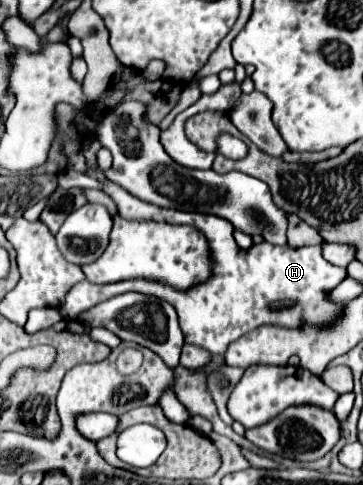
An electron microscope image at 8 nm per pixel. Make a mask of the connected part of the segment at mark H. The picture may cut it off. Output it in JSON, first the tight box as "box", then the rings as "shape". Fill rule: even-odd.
{"box":[60,168,346,372],"shape":[[[66,168],[60,172],[60,188],[96,188],[108,194],[116,206],[120,216],[126,218],[138,218],[138,220],[160,220],[160,222],[170,222],[170,224],[194,224],[202,228],[204,236],[210,242],[210,250],[214,256],[214,274],[212,282],[204,282],[196,288],[190,288],[188,292],[176,292],[174,288],[164,288],[164,284],[152,284],[152,280],[126,280],[120,284],[92,284],[88,280],[82,280],[70,288],[66,294],[66,300],[60,308],[64,318],[74,320],[80,312],[92,308],[94,304],[100,304],[112,296],[124,294],[124,292],[140,292],[146,296],[156,296],[166,300],[168,304],[174,306],[178,314],[180,328],[186,336],[186,342],[198,344],[212,352],[212,362],[202,368],[202,372],[212,372],[214,368],[224,364],[224,352],[232,340],[238,340],[252,328],[272,322],[280,326],[300,326],[304,320],[310,320],[312,324],[330,324],[342,304],[330,304],[326,300],[326,294],[340,284],[346,278],[346,270],[332,266],[330,262],[324,260],[322,248],[320,246],[308,246],[294,250],[290,246],[272,246],[268,242],[254,244],[248,250],[236,248],[234,242],[234,228],[228,224],[228,220],[220,220],[218,216],[204,216],[200,212],[182,212],[182,210],[168,210],[154,206],[150,202],[144,202],[136,196],[132,196],[128,190],[122,186],[110,182],[110,180],[96,180],[94,176],[76,172],[72,168]],[[284,298],[294,298],[298,304],[288,310],[274,312],[268,308],[272,300],[284,300]]]}

